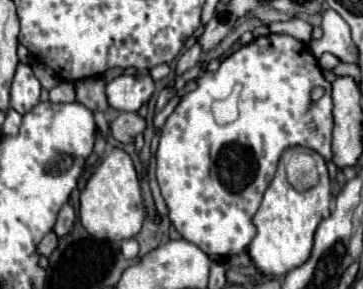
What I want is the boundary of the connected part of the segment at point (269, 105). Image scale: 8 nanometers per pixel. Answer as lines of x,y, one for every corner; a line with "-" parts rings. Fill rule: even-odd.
271,33
265,37
257,37
253,43
223,59
221,67
215,73
203,71
199,77
199,87
183,95
183,101
165,121
155,153
157,183
167,203
169,219
181,233
181,237
199,245
207,255
237,255
247,249
247,245
255,237
255,211
259,209
261,197
275,175
281,153
287,147
301,145
317,151
325,161
331,159
331,107
331,83
325,81
319,63
311,55
309,47
289,35
-
237,85
243,85
239,119
229,125
217,125
211,111
219,111
219,103
223,103
223,99
229,99
-
313,87
325,89
325,95
319,101
311,101

